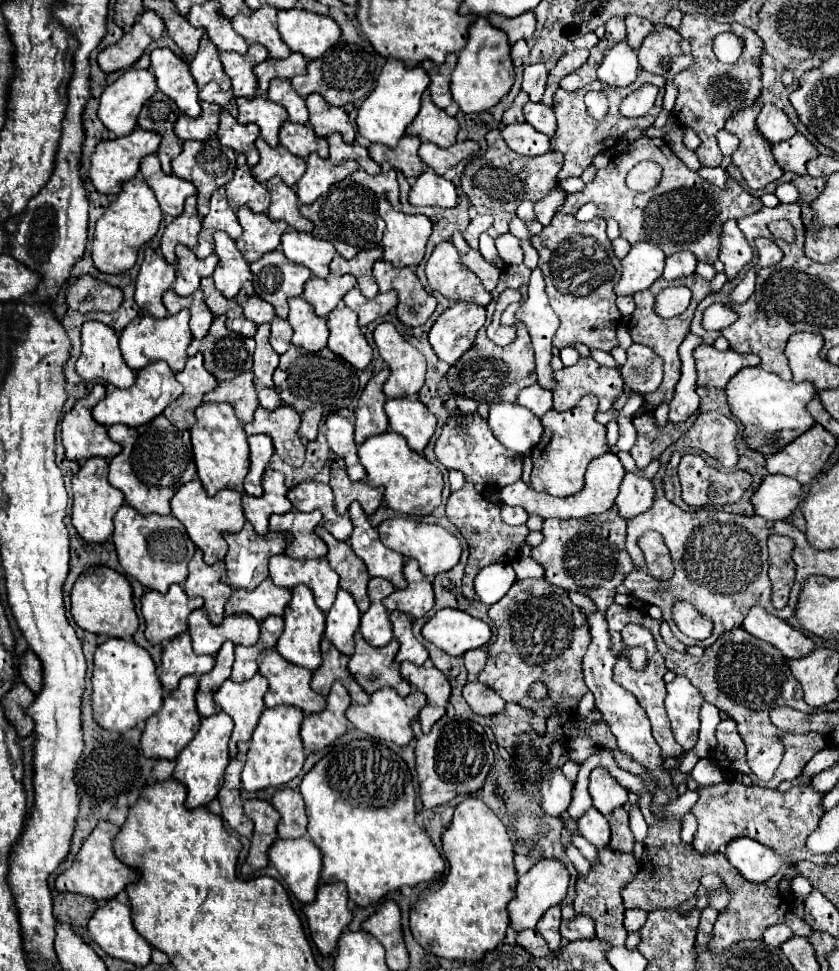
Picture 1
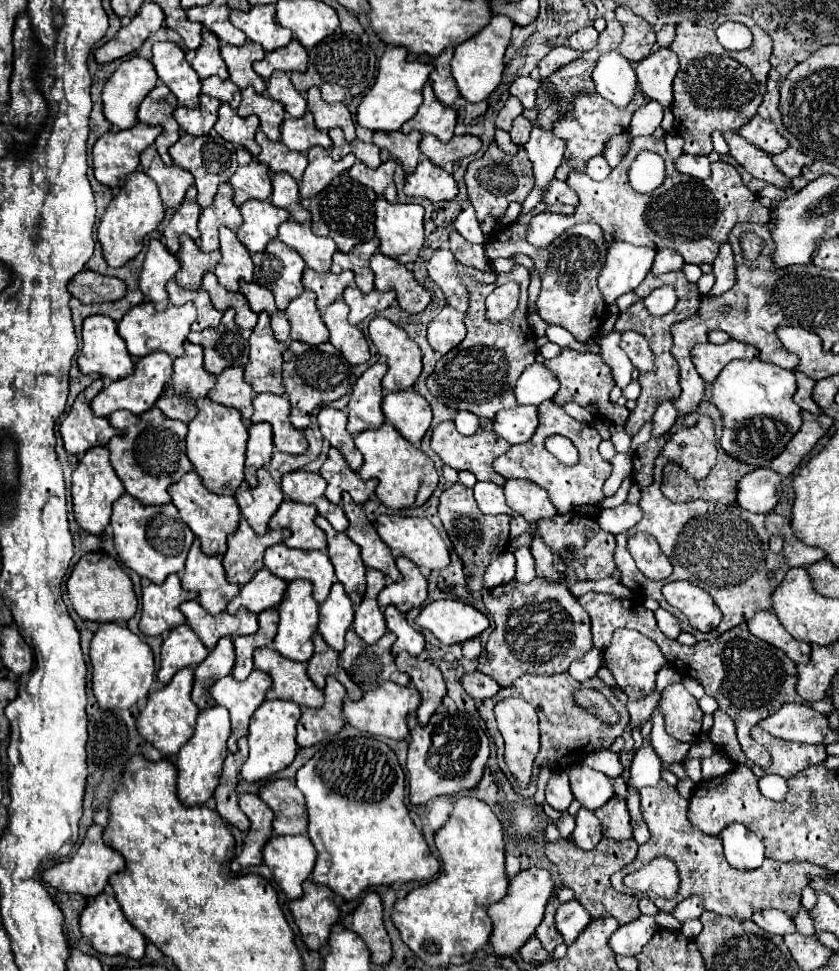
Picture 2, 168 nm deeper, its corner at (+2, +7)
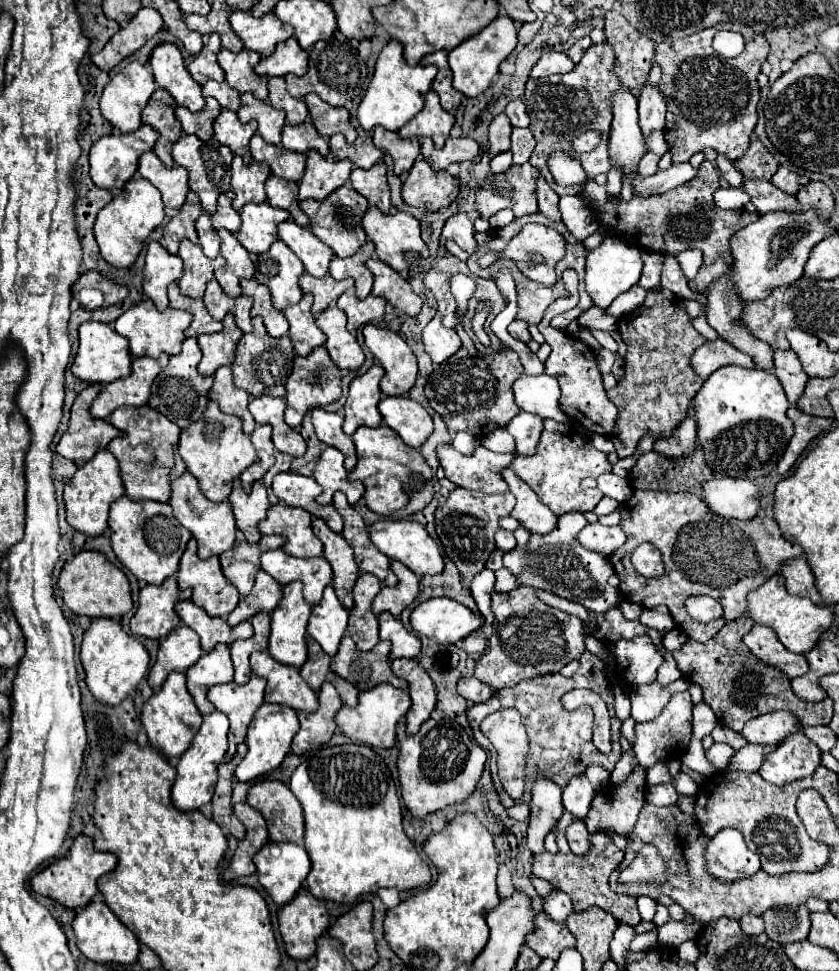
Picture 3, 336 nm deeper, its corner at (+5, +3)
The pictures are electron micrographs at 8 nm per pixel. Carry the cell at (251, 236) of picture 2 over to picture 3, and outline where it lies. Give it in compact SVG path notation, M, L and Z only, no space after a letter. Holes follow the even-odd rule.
M247 203L241 211L241 227L235 233L237 241L249 253L263 253L277 239L277 225L289 219L285 209L275 209L265 203Z

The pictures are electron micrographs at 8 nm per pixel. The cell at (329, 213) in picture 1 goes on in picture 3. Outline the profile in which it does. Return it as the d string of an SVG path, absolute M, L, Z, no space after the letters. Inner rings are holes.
M343 185L335 189L331 195L327 195L323 201L299 201L299 207L309 215L311 219L311 231L317 235L323 243L327 243L337 257L349 257L359 251L359 247L367 241L367 233L363 229L363 215L367 211L367 199L355 189Z

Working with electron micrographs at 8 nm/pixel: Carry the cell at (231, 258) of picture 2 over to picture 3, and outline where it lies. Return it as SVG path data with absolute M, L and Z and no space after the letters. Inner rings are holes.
M221 229L219 237L221 237L221 255L225 257L225 265L215 271L215 279L229 297L239 297L241 295L239 281L251 279L255 273L253 261L233 233Z

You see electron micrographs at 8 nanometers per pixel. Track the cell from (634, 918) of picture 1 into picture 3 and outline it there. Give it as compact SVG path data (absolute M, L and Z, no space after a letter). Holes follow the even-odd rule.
M639 897L639 899L637 899L637 905L639 905L639 913L641 913L643 921L653 921L657 903L655 903L653 899L649 899L649 897Z

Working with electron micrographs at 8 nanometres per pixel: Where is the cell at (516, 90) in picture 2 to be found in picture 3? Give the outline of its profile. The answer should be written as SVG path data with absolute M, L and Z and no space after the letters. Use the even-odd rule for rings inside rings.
M515 99L505 107L507 117L511 119L513 127L527 127L529 125L529 115L527 115L527 107L523 99Z

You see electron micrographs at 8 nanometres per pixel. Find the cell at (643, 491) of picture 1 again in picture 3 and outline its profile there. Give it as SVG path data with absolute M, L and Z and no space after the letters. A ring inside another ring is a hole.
M599 521L587 523L579 533L579 543L585 549L591 549L591 551L597 551L603 555L611 555L619 545L625 543L625 539L627 539L627 535L625 535L623 527L621 529L619 529L619 525L607 527L607 525L601 525Z

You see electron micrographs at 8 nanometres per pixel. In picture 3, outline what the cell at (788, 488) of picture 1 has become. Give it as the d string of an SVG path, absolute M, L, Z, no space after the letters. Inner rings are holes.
M745 477L711 479L703 485L707 507L729 519L753 519L761 511L759 487Z

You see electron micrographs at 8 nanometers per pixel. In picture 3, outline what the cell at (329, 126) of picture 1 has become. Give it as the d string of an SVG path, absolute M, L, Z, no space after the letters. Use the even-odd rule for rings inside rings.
M317 93L305 95L311 121L323 139L329 139L335 133L343 133L349 143L357 139L357 131L351 123L351 115L345 107L333 107L319 99Z

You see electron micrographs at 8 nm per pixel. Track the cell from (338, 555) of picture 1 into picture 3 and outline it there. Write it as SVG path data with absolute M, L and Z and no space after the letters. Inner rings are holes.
M313 519L313 531L325 545L325 559L333 567L333 587L345 609L353 607L353 587L359 577L359 567L353 559L353 549L341 533L333 533L323 519Z

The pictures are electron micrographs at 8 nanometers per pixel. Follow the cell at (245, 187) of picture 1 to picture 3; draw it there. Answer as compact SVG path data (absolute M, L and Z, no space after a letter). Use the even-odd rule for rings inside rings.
M239 155L233 159L233 177L231 177L231 189L235 191L233 209L239 211L247 203L263 203L265 201L265 189L263 183L269 177L269 165L267 163L245 163Z

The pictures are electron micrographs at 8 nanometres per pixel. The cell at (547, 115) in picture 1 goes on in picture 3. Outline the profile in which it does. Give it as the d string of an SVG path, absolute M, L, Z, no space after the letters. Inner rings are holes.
M543 175L537 177L537 201L539 201L539 211L549 217L551 221L557 221L561 217L557 203L559 203L559 195L551 189L551 185L545 181Z

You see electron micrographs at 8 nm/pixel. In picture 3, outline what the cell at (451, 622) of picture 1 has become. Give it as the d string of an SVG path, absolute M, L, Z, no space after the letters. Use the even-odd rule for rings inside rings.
M431 599L413 609L411 625L417 633L437 643L453 645L477 631L481 619L457 601Z

